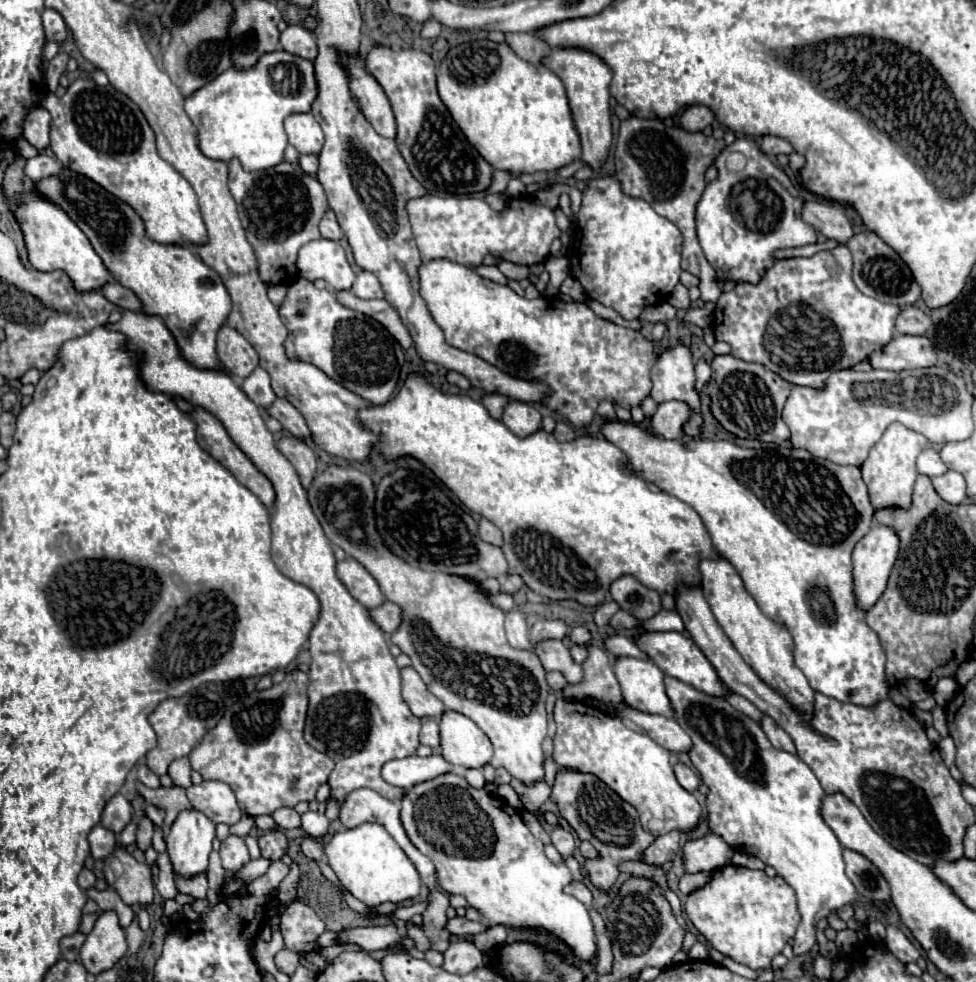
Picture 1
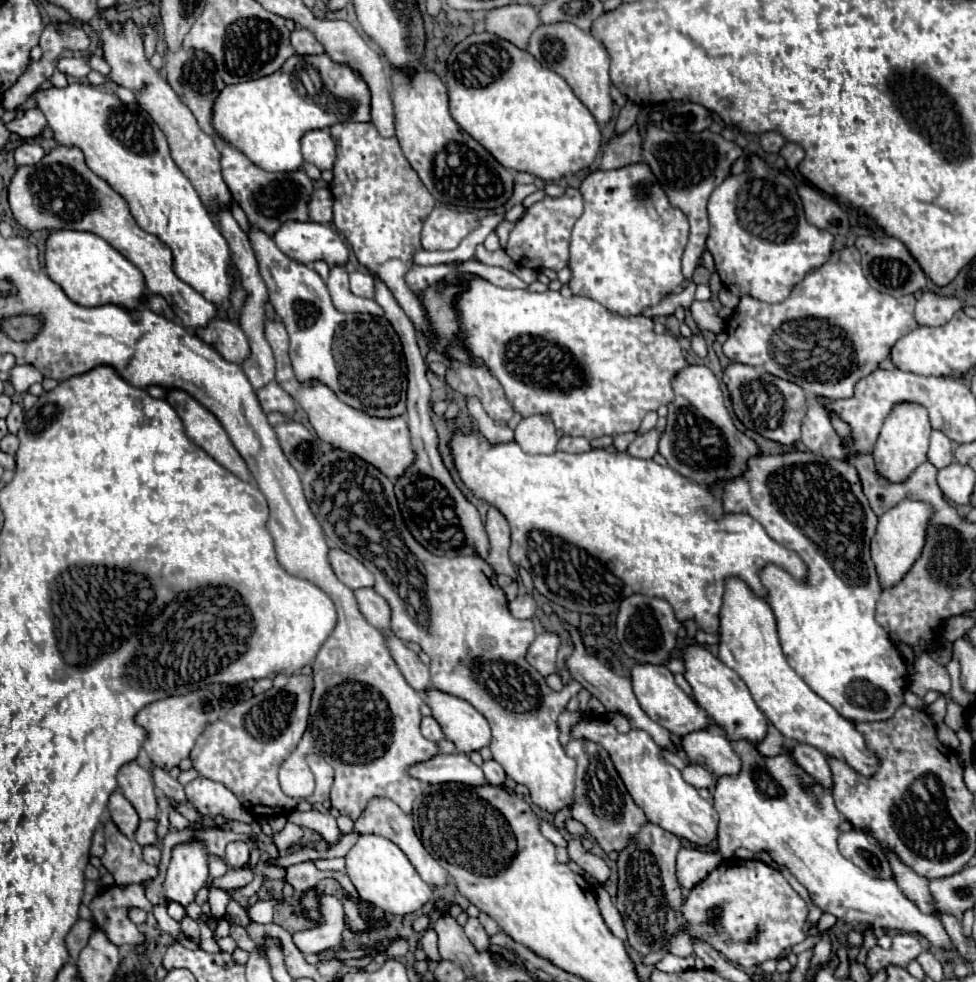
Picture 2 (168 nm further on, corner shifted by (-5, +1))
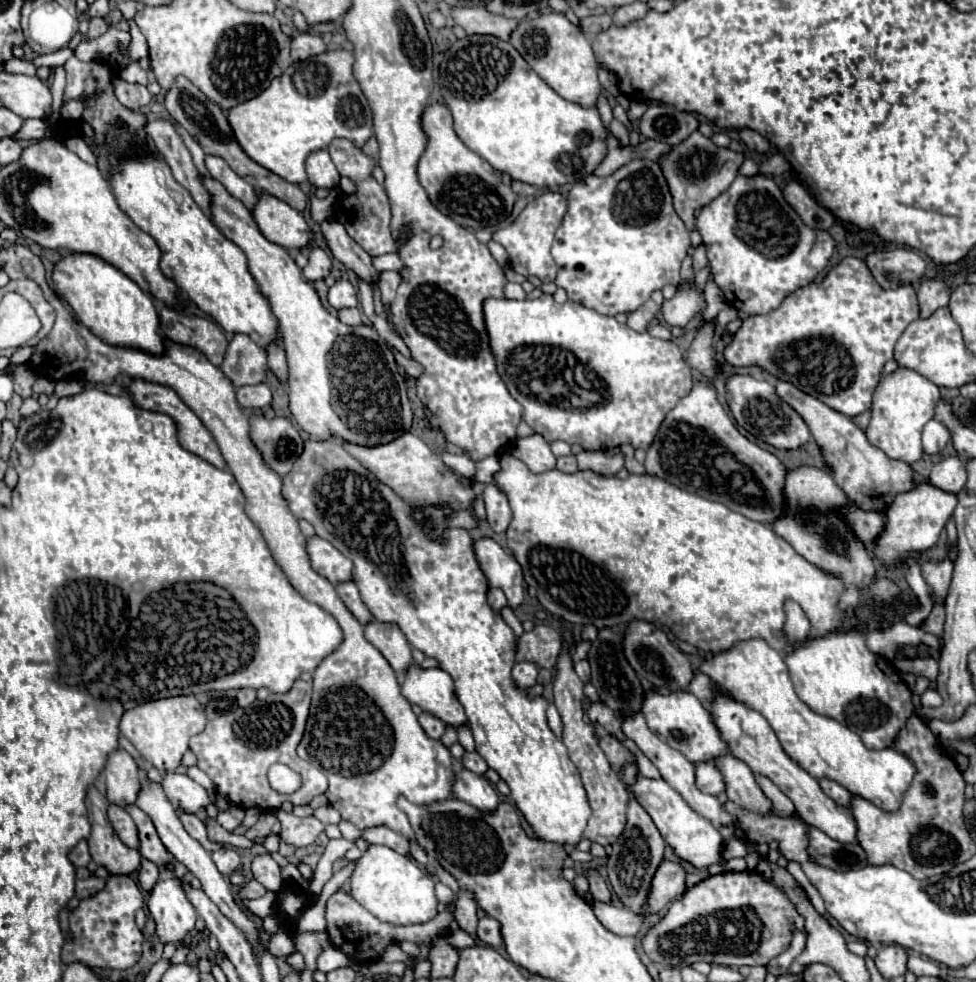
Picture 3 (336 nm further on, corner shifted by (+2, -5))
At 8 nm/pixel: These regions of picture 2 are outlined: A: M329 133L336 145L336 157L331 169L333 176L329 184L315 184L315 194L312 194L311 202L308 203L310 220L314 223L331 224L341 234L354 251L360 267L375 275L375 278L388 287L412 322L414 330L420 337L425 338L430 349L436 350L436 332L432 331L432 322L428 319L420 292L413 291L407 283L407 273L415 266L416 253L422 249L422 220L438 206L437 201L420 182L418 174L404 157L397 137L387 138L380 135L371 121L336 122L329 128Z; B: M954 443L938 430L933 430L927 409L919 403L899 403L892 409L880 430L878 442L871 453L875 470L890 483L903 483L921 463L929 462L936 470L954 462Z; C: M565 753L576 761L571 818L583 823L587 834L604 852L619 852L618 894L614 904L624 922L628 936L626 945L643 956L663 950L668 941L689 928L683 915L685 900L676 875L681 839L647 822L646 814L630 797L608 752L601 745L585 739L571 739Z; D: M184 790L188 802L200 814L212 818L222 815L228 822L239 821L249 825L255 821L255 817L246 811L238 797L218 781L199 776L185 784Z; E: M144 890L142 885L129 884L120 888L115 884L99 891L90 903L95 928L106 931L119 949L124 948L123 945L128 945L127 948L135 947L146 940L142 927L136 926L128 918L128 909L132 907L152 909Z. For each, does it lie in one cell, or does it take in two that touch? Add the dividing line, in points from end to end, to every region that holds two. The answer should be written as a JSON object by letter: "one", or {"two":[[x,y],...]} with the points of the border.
{"A":{"two":[[327,184],[326,186],[332,197],[332,224]]},"B":{"two":[[932,429],[926,454],[927,461]]},"C":{"two":[[646,821],[635,839],[618,851]]},"D":"one","E":"one"}

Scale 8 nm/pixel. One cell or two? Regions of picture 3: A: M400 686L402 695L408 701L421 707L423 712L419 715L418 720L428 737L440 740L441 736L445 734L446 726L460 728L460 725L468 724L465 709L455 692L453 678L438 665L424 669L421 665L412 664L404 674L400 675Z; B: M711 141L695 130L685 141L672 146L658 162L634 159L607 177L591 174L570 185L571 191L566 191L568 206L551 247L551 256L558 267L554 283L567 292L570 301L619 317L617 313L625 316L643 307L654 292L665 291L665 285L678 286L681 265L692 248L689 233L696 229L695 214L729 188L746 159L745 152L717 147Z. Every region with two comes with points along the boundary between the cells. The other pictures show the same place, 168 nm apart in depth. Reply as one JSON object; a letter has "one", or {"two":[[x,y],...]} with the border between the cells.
{"A":{"two":[[423,711],[431,712],[438,716],[446,725]]},"B":{"two":[[658,162],[668,186],[672,206],[689,230]]}}

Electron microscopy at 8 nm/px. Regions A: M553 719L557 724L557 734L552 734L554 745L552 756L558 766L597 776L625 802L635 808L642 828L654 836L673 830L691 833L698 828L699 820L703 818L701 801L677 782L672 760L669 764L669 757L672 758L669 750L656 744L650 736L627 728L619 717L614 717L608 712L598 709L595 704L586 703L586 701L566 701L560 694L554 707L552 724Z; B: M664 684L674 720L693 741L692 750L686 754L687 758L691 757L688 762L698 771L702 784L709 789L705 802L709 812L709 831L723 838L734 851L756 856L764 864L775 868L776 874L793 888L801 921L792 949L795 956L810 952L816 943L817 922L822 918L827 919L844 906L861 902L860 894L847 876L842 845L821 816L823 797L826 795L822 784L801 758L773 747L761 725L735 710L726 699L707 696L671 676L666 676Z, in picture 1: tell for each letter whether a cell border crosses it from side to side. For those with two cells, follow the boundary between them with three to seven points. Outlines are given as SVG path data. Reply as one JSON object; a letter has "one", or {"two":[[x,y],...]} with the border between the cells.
{"A":"one","B":"one"}

